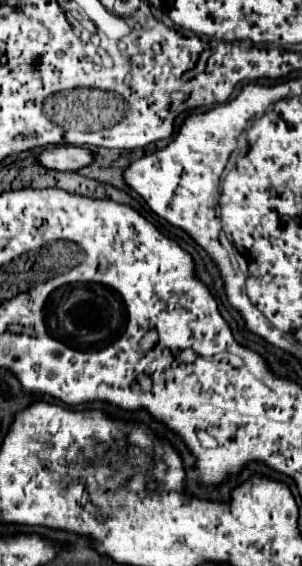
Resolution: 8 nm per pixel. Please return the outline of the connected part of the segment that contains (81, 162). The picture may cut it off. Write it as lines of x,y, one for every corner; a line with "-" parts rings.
52,147
38,153
36,161
46,169
78,171
92,163
92,153
84,147

